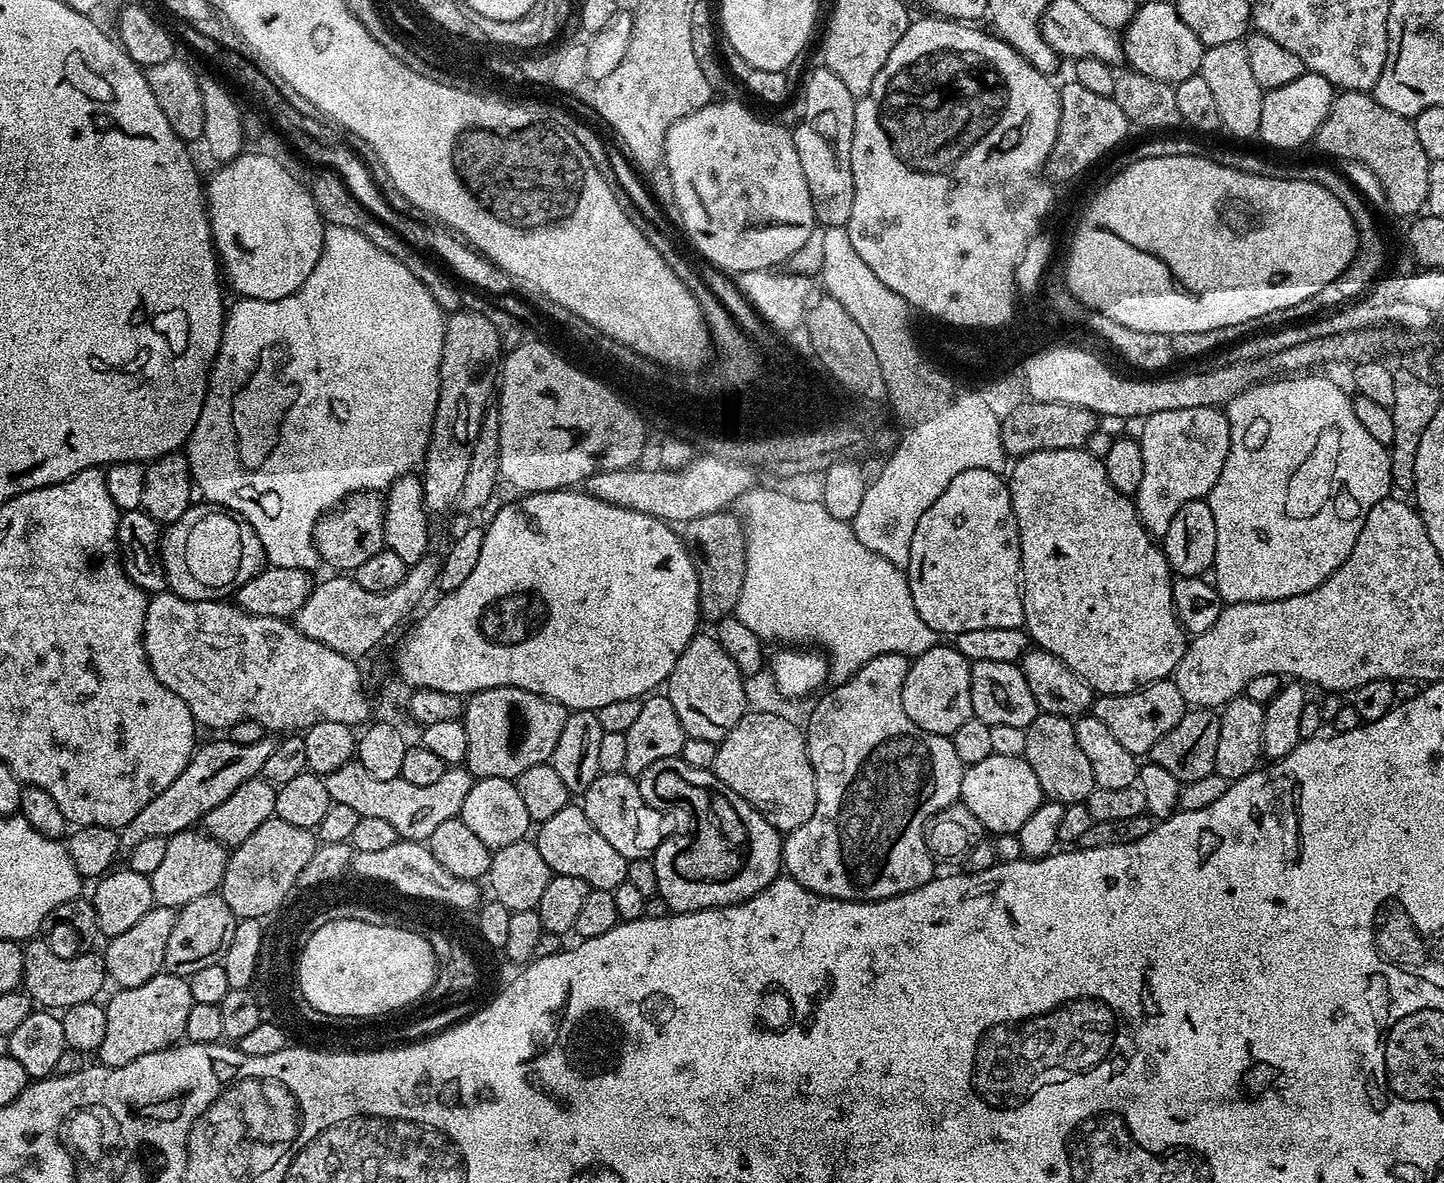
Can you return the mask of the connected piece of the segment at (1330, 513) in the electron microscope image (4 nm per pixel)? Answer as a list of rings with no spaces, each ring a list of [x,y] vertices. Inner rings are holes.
[[[1296,374],[1291,378],[1273,378],[1263,384],[1255,384],[1253,388],[1247,388],[1226,406],[1230,426],[1230,450],[1218,482],[1206,497],[1210,514],[1214,514],[1214,530],[1218,530],[1214,583],[1225,604],[1274,602],[1282,598],[1294,598],[1294,594],[1306,594],[1322,586],[1322,582],[1333,576],[1342,566],[1342,562],[1352,556],[1354,542],[1358,542],[1358,534],[1364,528],[1366,514],[1370,514],[1370,510],[1378,502],[1389,499],[1393,491],[1389,449],[1378,442],[1378,438],[1373,438],[1364,429],[1362,422],[1358,422],[1358,414],[1354,414],[1352,405],[1353,397],[1347,396],[1334,381],[1320,375],[1324,374]]]

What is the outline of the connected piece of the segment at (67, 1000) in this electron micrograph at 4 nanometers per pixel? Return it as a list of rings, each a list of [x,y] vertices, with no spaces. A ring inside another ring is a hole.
[[[33,938],[23,945],[24,949],[24,983],[23,991],[41,1009],[63,1010],[70,1006],[78,1006],[82,1002],[90,1002],[99,997],[99,992],[106,985],[104,957],[89,950],[74,958],[58,958],[54,950],[50,950],[47,939]]]

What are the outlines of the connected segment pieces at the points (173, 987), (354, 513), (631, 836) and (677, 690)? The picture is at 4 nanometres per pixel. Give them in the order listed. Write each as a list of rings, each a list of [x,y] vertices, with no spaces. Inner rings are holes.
[[[162,970],[154,978],[142,982],[142,986],[122,988],[113,993],[113,996],[104,1004],[106,1035],[102,1038],[102,1046],[98,1053],[99,1063],[103,1067],[121,1068],[146,1054],[154,1054],[163,1048],[171,1048],[184,1040],[186,1017],[190,1015],[190,1006],[192,1005],[190,986],[185,977],[175,976]]]
[[[356,492],[347,496],[343,502],[324,513],[316,523],[314,542],[321,561],[329,564],[332,570],[339,570],[344,574],[355,573],[366,558],[385,551],[384,542],[384,513],[386,500],[380,492]]]
[[[605,772],[596,777],[594,782],[582,793],[582,807],[590,826],[622,854],[627,860],[646,860],[658,850],[666,835],[664,829],[665,813],[658,808],[651,808],[642,798],[639,783],[624,772]]]
[[[698,634],[682,650],[674,670],[666,681],[666,695],[678,722],[682,722],[685,737],[706,738],[717,742],[726,738],[738,726],[745,712],[749,711],[748,692],[744,689],[746,677],[734,666],[734,660],[717,642],[715,635]]]

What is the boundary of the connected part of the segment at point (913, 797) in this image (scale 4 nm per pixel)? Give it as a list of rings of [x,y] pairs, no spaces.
[[[902,653],[879,654],[876,658],[870,658],[848,680],[841,680],[834,686],[837,688],[830,689],[813,706],[812,713],[808,716],[806,739],[810,762],[814,766],[814,778],[816,779],[816,805],[814,806],[814,814],[810,814],[810,818],[806,818],[806,822],[802,822],[802,826],[798,826],[783,837],[782,868],[793,880],[806,886],[806,890],[819,896],[834,898],[835,900],[885,900],[891,896],[912,892],[918,886],[934,879],[934,871],[932,872],[934,857],[928,850],[926,829],[932,817],[937,816],[946,806],[959,801],[965,765],[961,764],[949,737],[927,732],[919,728],[914,722],[910,722],[910,714],[906,714],[906,710],[902,706],[902,686],[906,682],[909,663],[909,657]]]

